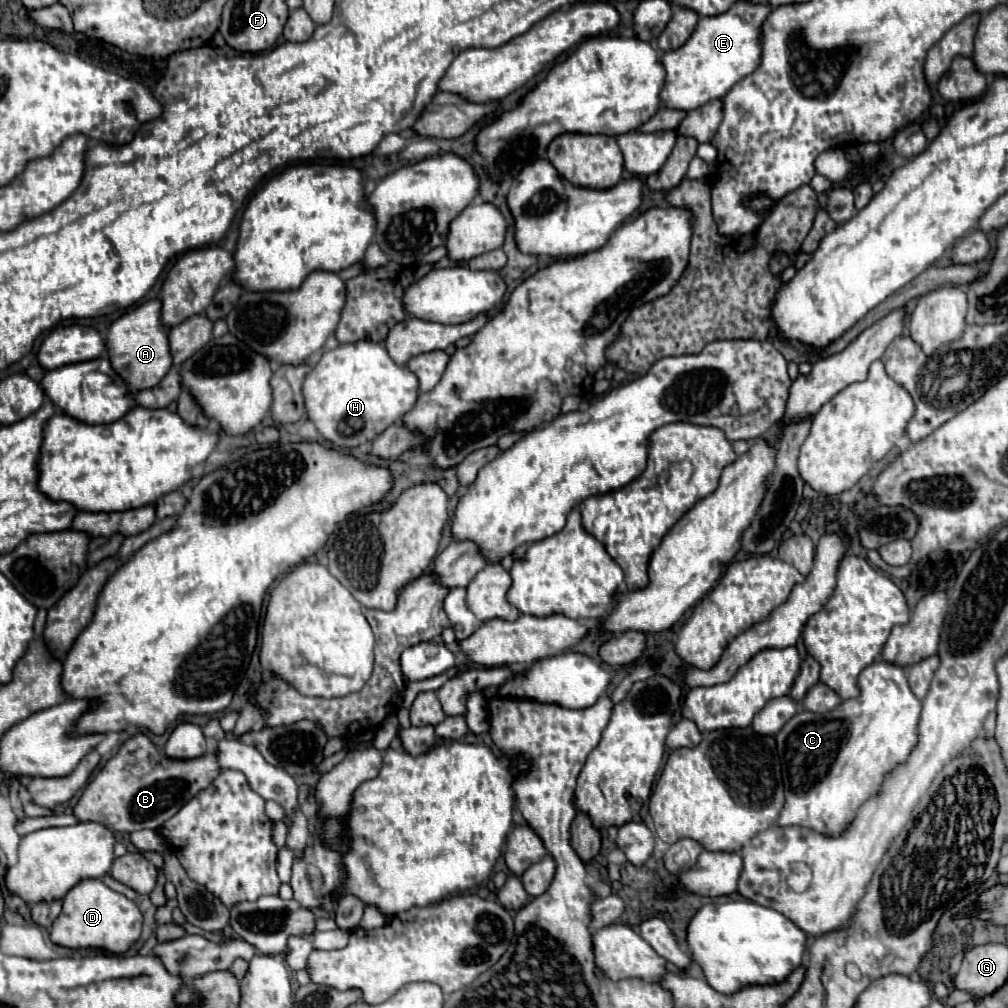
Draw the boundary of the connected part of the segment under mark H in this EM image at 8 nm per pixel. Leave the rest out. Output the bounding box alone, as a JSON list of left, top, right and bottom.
[302,342,418,448]

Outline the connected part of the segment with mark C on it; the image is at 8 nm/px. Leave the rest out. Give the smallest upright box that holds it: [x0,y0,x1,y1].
[776,660,922,836]

